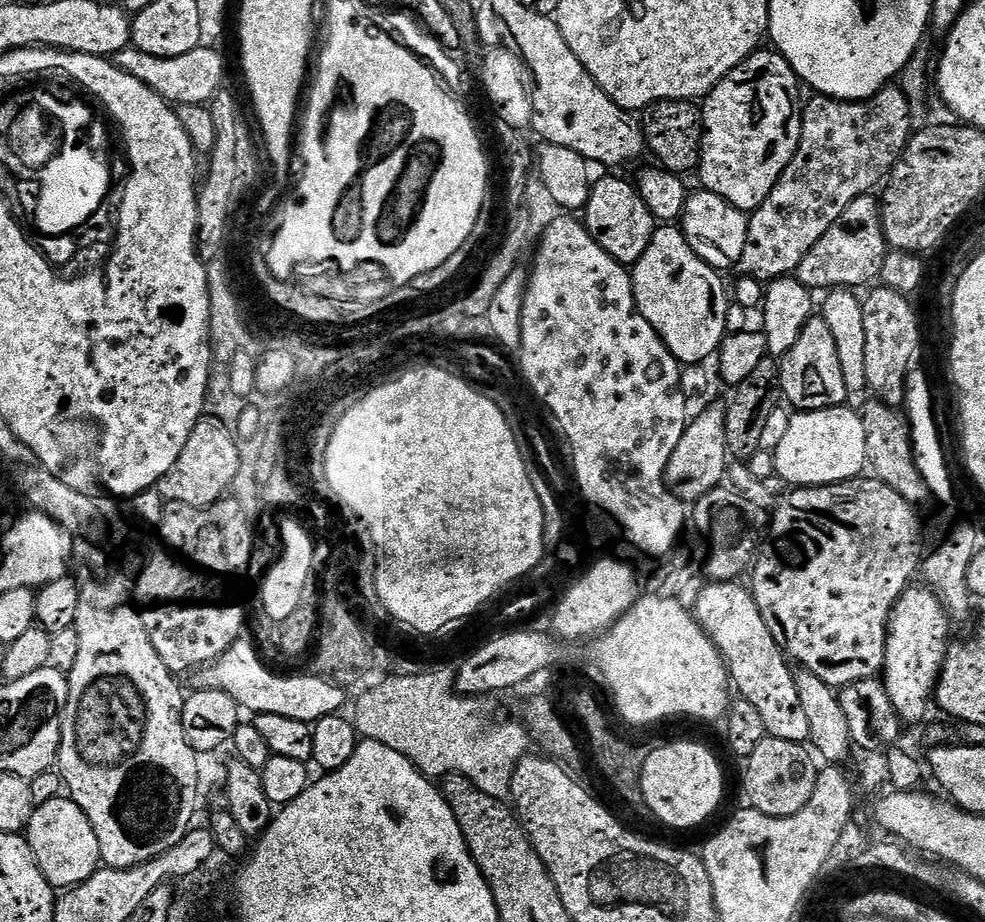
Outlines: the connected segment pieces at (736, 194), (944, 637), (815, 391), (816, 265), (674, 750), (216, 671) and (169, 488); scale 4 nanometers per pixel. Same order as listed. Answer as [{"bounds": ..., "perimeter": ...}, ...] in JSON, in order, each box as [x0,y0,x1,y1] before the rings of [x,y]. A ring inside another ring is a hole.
[{"bounds":[698,50,804,214],"perimeter":[[[757,50],[747,56],[737,68],[726,74],[726,78],[718,81],[702,100],[704,142],[700,149],[698,165],[702,182],[700,184],[745,214],[755,212],[770,194],[770,190],[774,190],[782,170],[786,170],[786,166],[798,150],[804,121],[802,99],[800,100],[800,88],[802,89],[800,77],[779,52],[764,51]]]},{"bounds":[883,588,950,723],"perimeter":[[[909,588],[892,610],[884,655],[883,683],[903,723],[918,722],[930,708],[941,666],[950,647],[950,616],[934,593],[927,588]]]},{"bounds":[779,315,850,412],"perimeter":[[[813,315],[806,322],[802,334],[798,334],[798,342],[794,342],[794,347],[779,361],[779,366],[780,391],[783,399],[793,404],[793,409],[817,412],[849,403],[850,387],[845,383],[842,365],[838,360],[838,349],[823,315]]]},{"bounds":[794,193,890,290],"perimeter":[[[873,193],[860,195],[850,202],[842,218],[838,218],[838,222],[834,222],[834,226],[830,226],[830,230],[826,230],[818,242],[814,242],[810,254],[802,258],[794,273],[796,279],[810,290],[859,290],[863,284],[871,285],[879,281],[880,271],[890,251],[888,240],[884,237],[880,205],[879,197]]]},{"bounds":[640,740,724,828],"perimeter":[[[688,740],[664,744],[645,755],[643,761],[640,779],[643,807],[649,808],[662,823],[672,828],[696,828],[715,814],[724,796],[724,772],[706,745],[691,744]]]},{"bounds":[197,638,345,724],"perimeter":[[[247,638],[235,640],[226,651],[215,661],[197,671],[197,689],[225,692],[239,704],[241,709],[252,711],[252,714],[282,714],[282,718],[298,718],[298,722],[312,724],[315,721],[335,716],[344,704],[345,689],[336,684],[326,682],[311,674],[305,676],[275,676],[260,661],[256,648]]]},{"bounds":[158,418,239,508],"perimeter":[[[202,418],[194,426],[186,446],[182,446],[182,454],[178,454],[178,462],[170,466],[158,485],[165,501],[186,502],[190,506],[205,508],[207,504],[216,504],[231,493],[232,483],[239,468],[238,440],[232,437],[227,423],[216,418]]]}]

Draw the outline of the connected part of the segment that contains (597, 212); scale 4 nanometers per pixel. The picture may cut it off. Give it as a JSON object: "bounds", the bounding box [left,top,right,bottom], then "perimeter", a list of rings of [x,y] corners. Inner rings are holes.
{"bounds":[582,176,658,266],"perimeter":[[[604,176],[592,185],[592,193],[588,205],[582,209],[582,223],[589,234],[619,264],[635,266],[646,254],[646,246],[650,246],[650,238],[656,233],[658,221],[640,197],[635,183],[627,184],[616,176]]]}

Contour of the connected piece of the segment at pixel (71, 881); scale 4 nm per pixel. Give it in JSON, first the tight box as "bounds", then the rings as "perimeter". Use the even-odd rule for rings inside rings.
{"bounds":[26,795,101,890],"perimeter":[[[63,795],[50,802],[36,805],[26,829],[26,839],[36,855],[42,874],[52,884],[53,889],[67,890],[86,882],[96,869],[101,867],[98,834],[90,826],[90,818],[70,798]]]}

